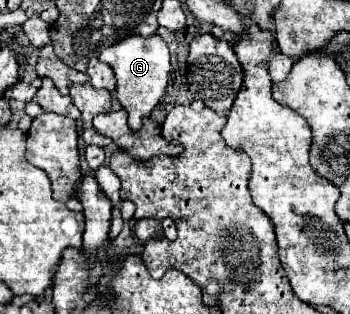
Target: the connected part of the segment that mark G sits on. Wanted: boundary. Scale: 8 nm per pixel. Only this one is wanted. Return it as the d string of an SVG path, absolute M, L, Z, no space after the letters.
M129 35L127 39L121 39L119 43L103 49L99 59L115 71L117 97L119 97L123 109L129 113L129 127L139 129L141 121L151 115L153 107L163 97L167 81L169 81L171 65L169 65L167 43L159 35L151 35L151 37Z

